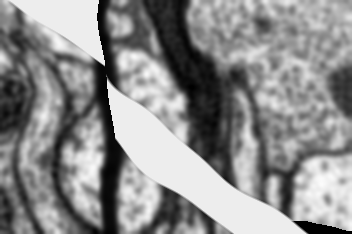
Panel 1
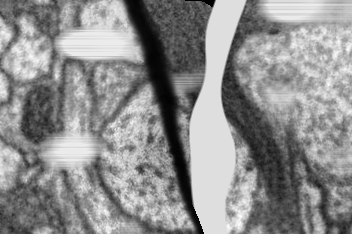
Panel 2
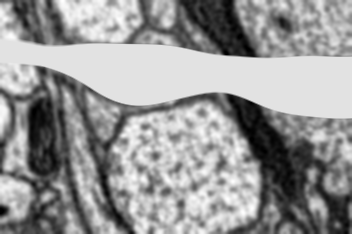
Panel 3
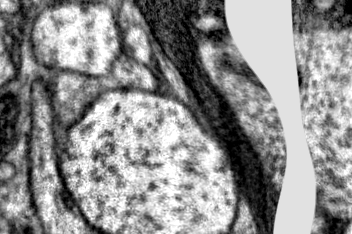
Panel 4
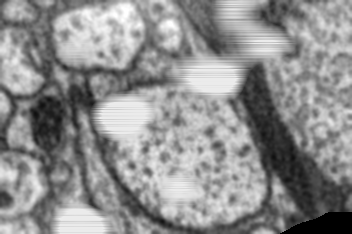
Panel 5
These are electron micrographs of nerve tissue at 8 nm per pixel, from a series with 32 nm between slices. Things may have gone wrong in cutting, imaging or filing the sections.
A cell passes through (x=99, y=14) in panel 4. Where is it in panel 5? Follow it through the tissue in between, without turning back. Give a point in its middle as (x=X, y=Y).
(x=107, y=36)

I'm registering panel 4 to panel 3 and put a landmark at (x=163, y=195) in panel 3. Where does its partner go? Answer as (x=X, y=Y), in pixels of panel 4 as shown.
(x=117, y=186)

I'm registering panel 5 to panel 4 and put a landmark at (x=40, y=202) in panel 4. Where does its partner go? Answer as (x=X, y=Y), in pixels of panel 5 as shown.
(x=98, y=202)

